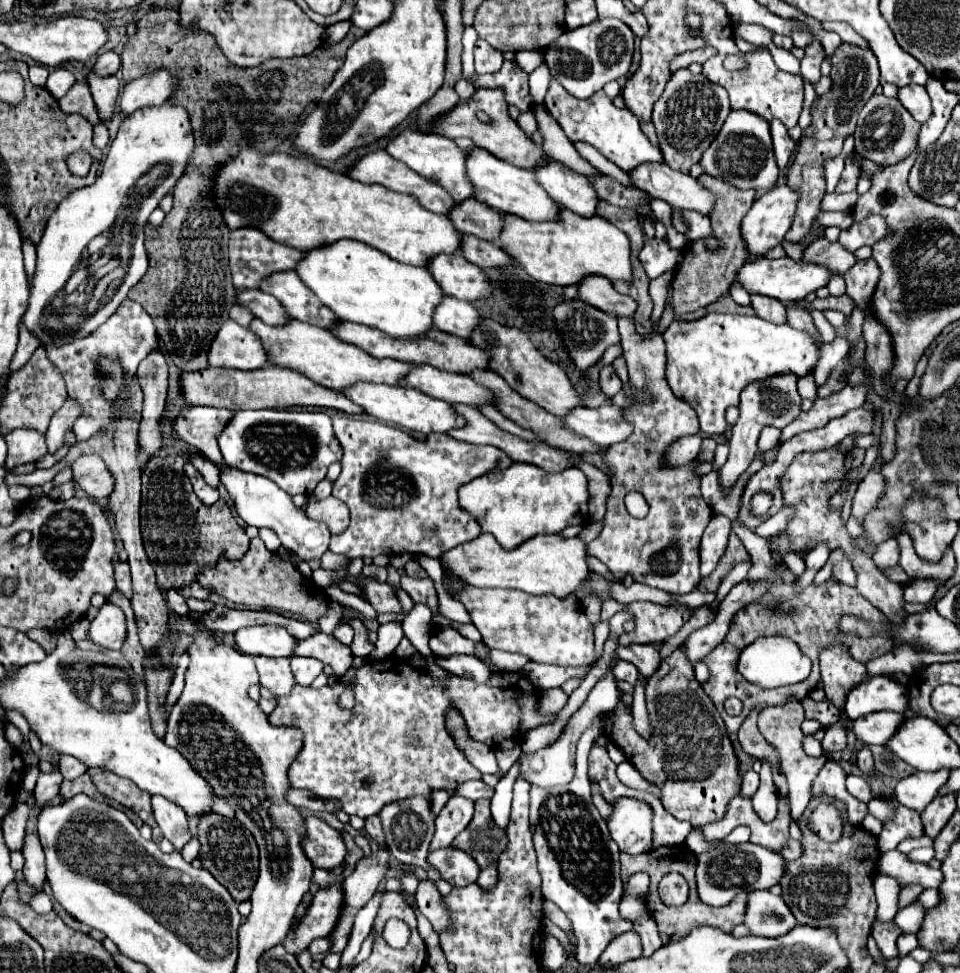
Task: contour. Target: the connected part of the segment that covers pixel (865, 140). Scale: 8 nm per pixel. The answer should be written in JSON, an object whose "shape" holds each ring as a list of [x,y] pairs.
{"shape":[[[874,93],[870,101],[864,105],[856,125],[856,153],[864,159],[870,159],[878,165],[896,165],[908,157],[918,145],[920,123],[912,121],[912,115],[900,105],[898,99],[890,99],[886,95]]]}

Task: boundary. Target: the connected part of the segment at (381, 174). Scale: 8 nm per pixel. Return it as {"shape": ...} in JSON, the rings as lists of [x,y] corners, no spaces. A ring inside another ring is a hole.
{"shape":[[[374,151],[364,155],[352,169],[350,169],[350,177],[362,183],[376,183],[376,185],[384,185],[386,189],[398,191],[398,193],[410,193],[414,197],[418,197],[420,205],[426,207],[428,211],[434,213],[442,213],[448,215],[452,211],[452,205],[456,205],[456,201],[452,199],[452,195],[448,195],[436,181],[430,181],[422,175],[418,175],[416,171],[412,171],[410,167],[406,167],[402,161],[396,161],[394,157],[390,157],[386,151]]]}

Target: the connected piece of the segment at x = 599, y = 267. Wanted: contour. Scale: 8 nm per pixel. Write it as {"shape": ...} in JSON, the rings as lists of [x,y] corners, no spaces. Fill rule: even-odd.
{"shape":[[[564,209],[560,221],[532,223],[520,217],[504,215],[504,231],[500,243],[508,255],[512,255],[524,271],[540,283],[568,287],[578,285],[584,277],[600,275],[610,281],[632,283],[632,263],[630,263],[630,241],[614,227],[610,221],[596,217],[578,217]]]}

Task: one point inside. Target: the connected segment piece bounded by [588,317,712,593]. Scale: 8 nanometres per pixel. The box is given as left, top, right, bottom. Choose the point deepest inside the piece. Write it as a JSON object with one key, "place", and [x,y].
{"place":[663,547]}

